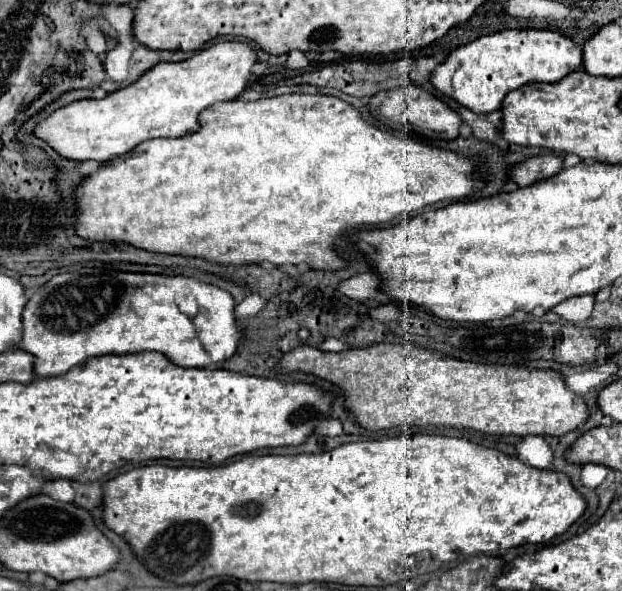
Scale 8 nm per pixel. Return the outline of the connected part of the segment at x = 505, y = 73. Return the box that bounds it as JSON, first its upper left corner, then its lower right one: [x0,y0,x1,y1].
[429,29,581,113]

